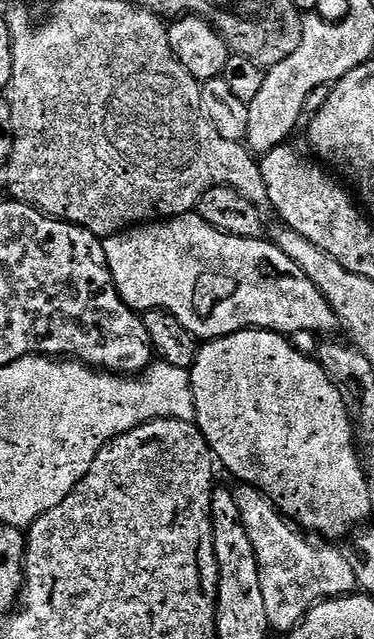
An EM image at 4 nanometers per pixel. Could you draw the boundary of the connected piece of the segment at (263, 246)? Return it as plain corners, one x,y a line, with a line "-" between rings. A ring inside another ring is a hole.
198,212
182,213
179,217
173,217
166,221
145,223
141,226
134,226
121,233
106,238
103,241
103,250
106,253
107,265
110,267
111,277
114,279
115,287
122,299
131,309
139,313
147,312
151,309
165,309
180,320
181,325
190,331
196,339
204,342
214,341
217,337
227,337
230,333
240,333
242,329
270,329
275,333
292,335
299,331
309,331
314,335
321,333
331,333
336,327
340,326
340,320
334,309
321,291
311,279
297,266
293,260
289,259
274,242
267,242
264,238
235,237
232,233
222,233
217,228
213,228
204,217
199,216

